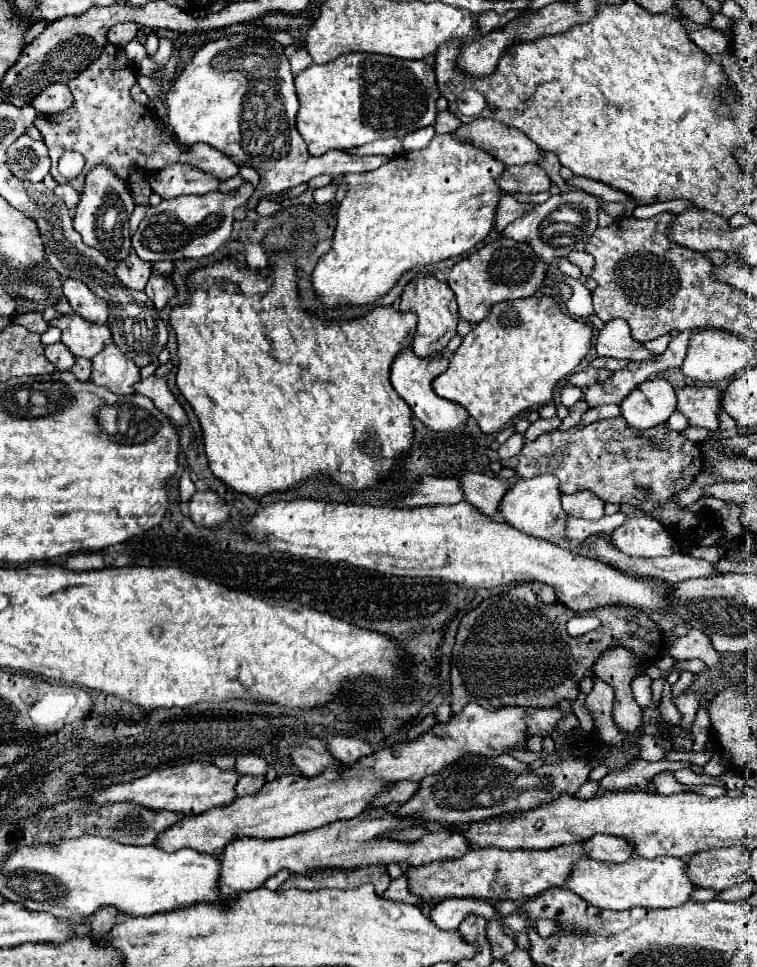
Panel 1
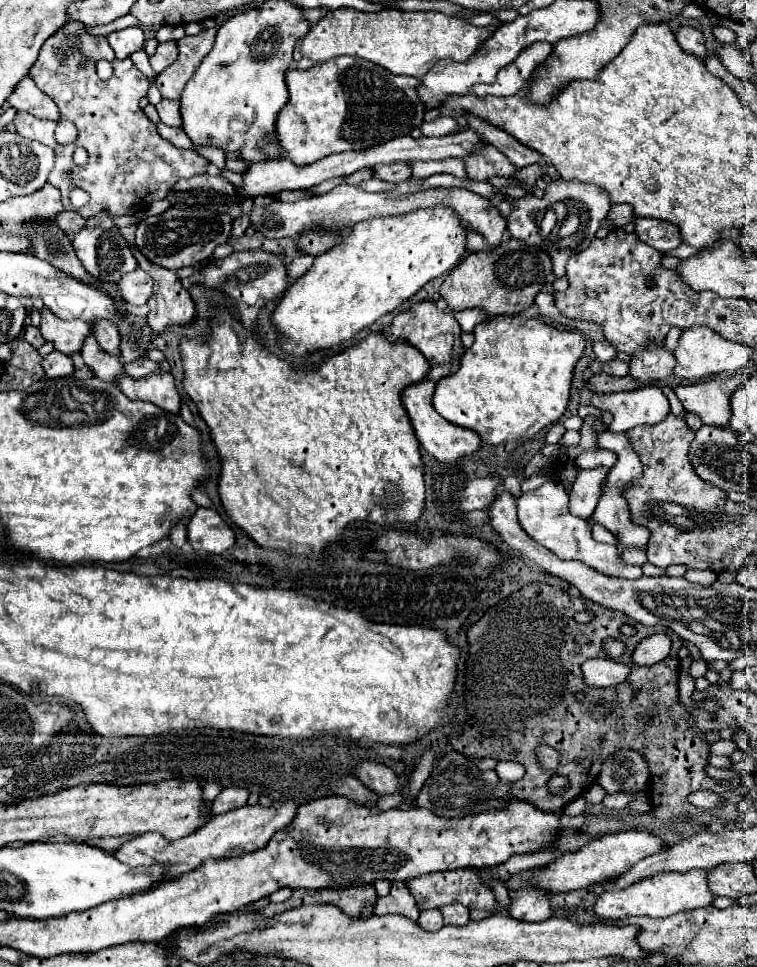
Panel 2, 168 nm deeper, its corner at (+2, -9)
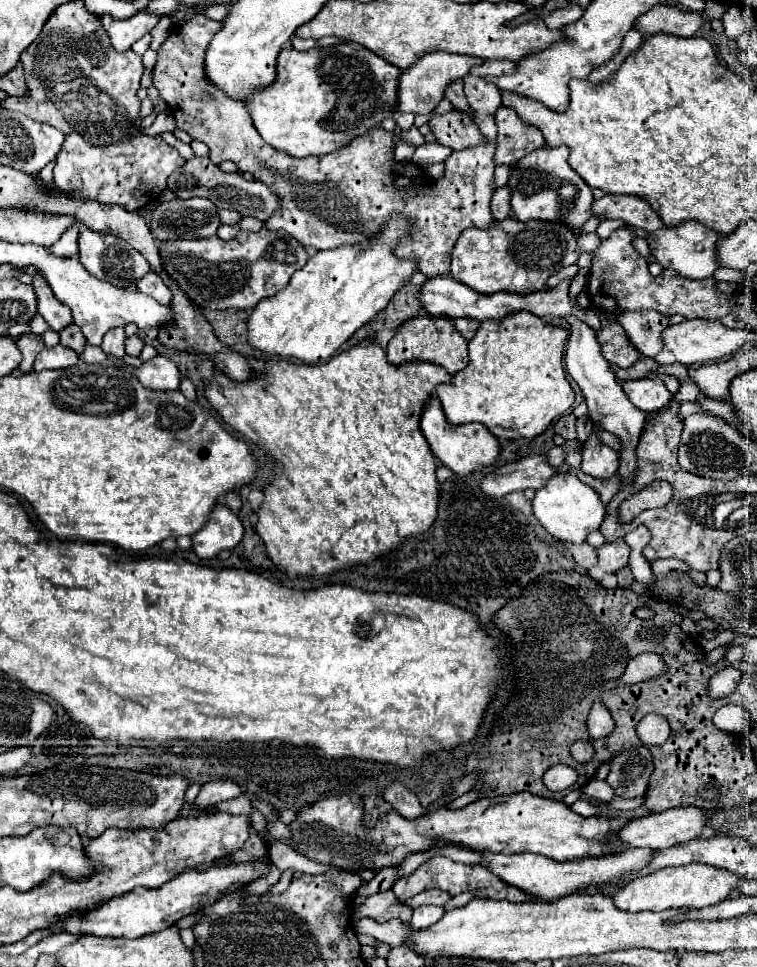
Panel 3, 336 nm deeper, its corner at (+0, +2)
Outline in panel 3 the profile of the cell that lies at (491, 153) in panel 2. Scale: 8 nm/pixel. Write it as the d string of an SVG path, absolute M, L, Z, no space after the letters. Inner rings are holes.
M457 109L443 115L433 115L427 125L435 135L437 143L447 145L453 151L461 151L461 149L479 145L483 141L473 119L465 113L459 113Z

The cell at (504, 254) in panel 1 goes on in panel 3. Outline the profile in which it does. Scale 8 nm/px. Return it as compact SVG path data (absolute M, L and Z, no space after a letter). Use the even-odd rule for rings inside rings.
M507 217L503 221L493 221L487 229L469 227L461 233L453 255L451 255L451 275L453 279L465 283L477 293L517 293L527 295L541 291L547 279L561 271L563 267L575 265L579 235L561 221L519 221Z

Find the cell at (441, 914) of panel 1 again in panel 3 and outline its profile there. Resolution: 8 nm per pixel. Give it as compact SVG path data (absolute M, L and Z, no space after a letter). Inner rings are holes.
M423 905L417 907L413 911L413 919L411 919L411 927L413 929L427 929L433 923L437 923L443 917L443 907L433 907L433 905Z

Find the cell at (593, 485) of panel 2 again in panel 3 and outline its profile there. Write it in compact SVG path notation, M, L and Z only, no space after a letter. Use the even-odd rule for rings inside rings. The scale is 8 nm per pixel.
M593 423L593 433L589 435L589 439L583 443L581 455L583 455L583 463L581 463L581 471L593 477L611 477L617 473L619 469L619 455L605 443L599 441L597 433L603 431L603 427L599 423Z

